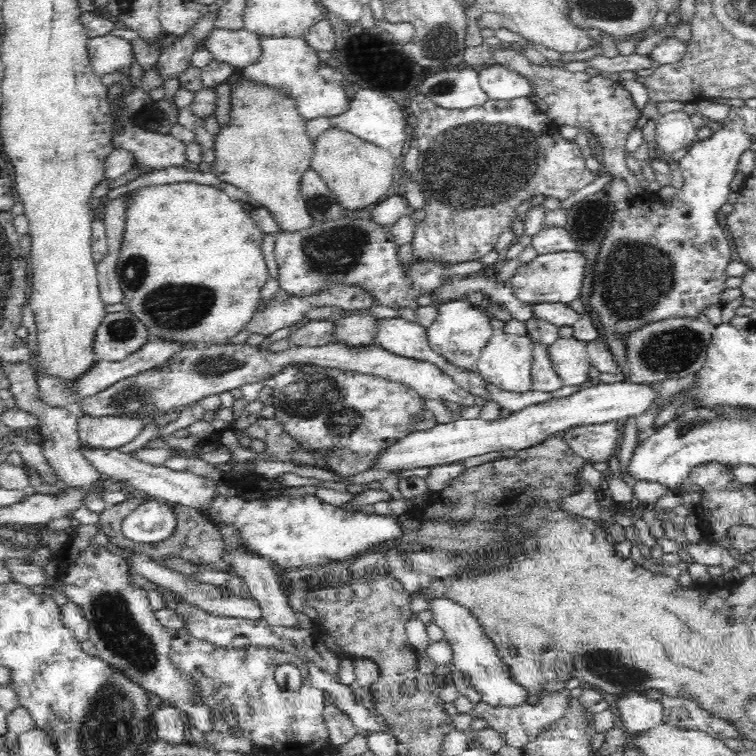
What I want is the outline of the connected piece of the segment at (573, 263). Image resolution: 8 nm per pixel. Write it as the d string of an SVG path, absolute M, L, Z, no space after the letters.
M577 250L538 255L530 262L520 263L516 267L516 272L508 280L509 287L514 297L530 306L556 302L568 305L581 298L585 265L586 256Z

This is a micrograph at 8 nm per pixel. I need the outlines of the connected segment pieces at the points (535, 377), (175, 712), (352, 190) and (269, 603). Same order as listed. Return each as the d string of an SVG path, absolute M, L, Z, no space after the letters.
M535 344L531 374L534 391L554 393L565 386L554 371L548 345Z
M162 702L160 708L153 714L158 739L170 746L189 743L188 716L176 707Z
M330 128L314 143L310 169L320 175L345 214L368 208L370 204L377 205L388 197L395 159L389 150L361 141L353 134Z
M220 526L222 531L222 538L225 542L225 551L230 560L230 568L238 574L246 586L248 587L248 594L255 598L260 605L263 612L263 618L270 624L276 626L284 626L286 628L299 628L297 611L290 607L288 603L288 596L283 592L282 582L277 576L277 571L271 567L268 561L263 558L258 558L249 554L247 550L240 545L239 538L235 536L235 530L231 526Z

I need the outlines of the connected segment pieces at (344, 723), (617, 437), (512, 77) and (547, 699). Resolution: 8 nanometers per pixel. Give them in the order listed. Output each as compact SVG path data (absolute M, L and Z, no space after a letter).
M323 696L323 719L330 730L331 748L338 748L351 738L359 734L359 730L354 726L352 719L344 714L337 706L330 702L329 696Z
M615 422L585 424L563 431L555 437L560 436L572 453L584 459L586 463L608 461L620 446L624 432L621 423Z
M489 63L479 70L481 89L494 100L512 100L528 97L533 92L531 82L508 67Z
M563 689L560 690L559 693L544 694L536 706L530 706L528 703L514 706L492 706L479 701L473 704L469 713L470 716L472 716L472 720L474 720L474 718L484 720L484 722L486 722L486 728L494 730L494 732L502 738L502 742L506 744L505 746L514 746L514 748L522 749L524 743L531 741L536 733L547 729L550 723L553 723L556 719L561 717L568 698L568 691Z

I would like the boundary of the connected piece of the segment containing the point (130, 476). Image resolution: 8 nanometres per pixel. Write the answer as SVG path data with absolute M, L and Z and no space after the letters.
M88 450L88 452L84 452L84 456L102 475L114 477L118 481L126 481L133 488L146 492L148 497L156 497L182 506L194 507L202 515L204 515L204 506L208 504L213 496L218 494L216 491L218 485L207 478L202 478L202 476L196 476L196 474L190 474L189 472L172 470L166 465L148 464L138 458L134 458L130 453L118 450Z

